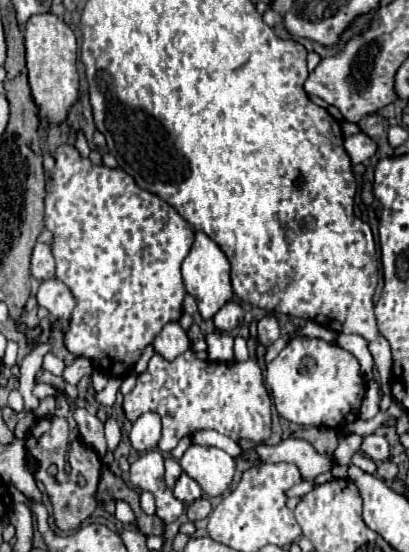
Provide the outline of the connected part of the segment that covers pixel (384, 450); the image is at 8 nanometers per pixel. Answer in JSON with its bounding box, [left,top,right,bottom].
[360,435,388,461]

